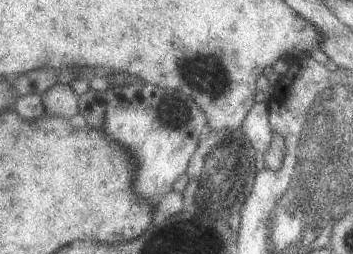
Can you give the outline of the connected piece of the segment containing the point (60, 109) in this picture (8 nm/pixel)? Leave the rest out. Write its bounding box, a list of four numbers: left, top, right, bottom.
[42,83,78,119]

